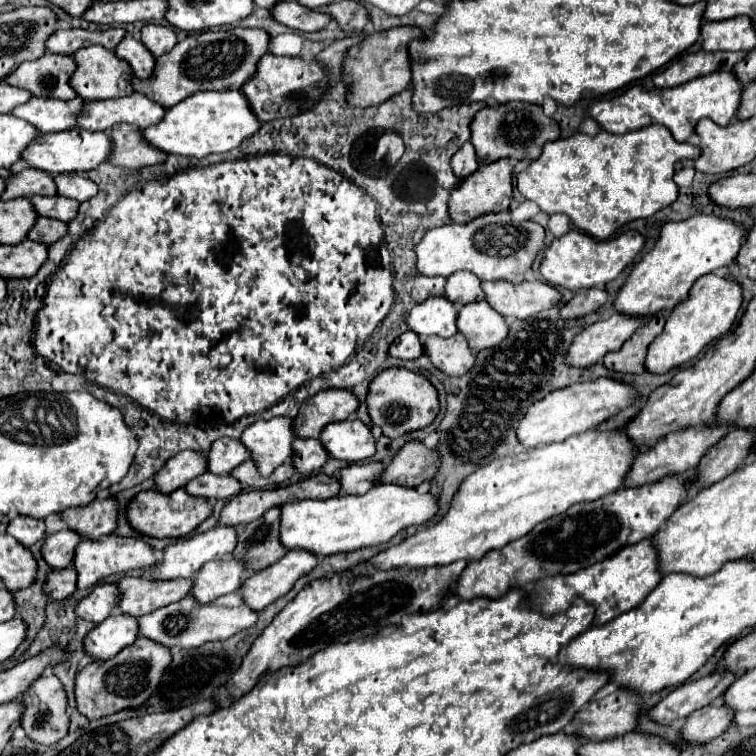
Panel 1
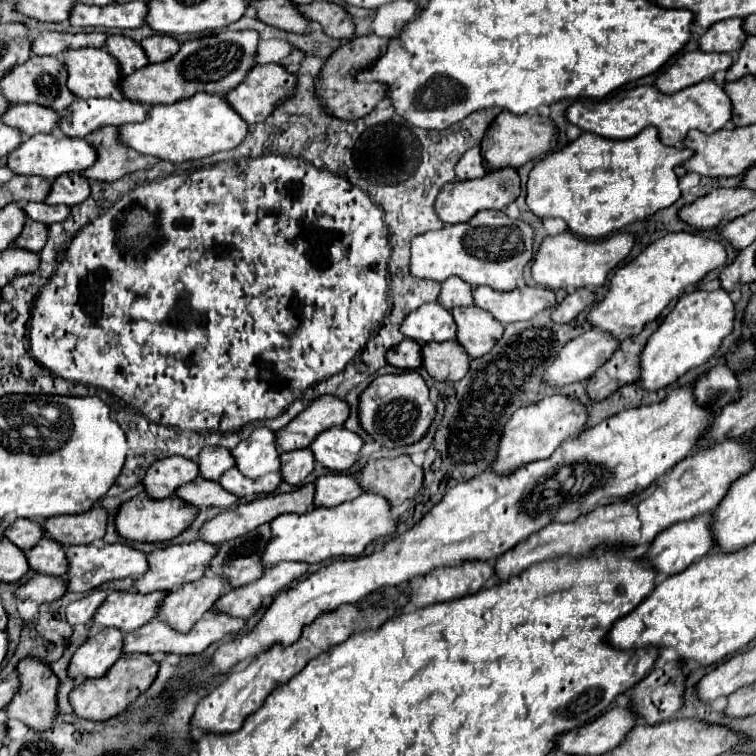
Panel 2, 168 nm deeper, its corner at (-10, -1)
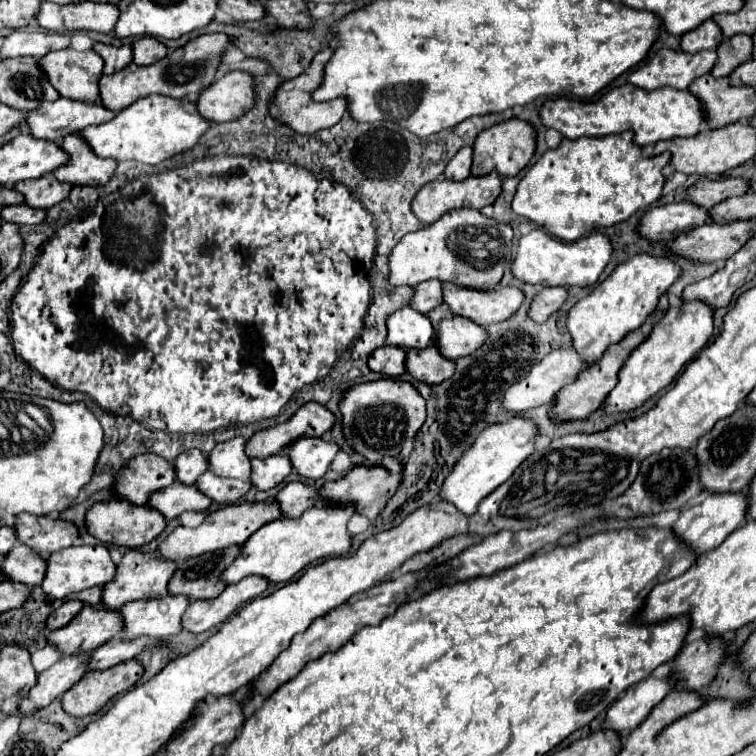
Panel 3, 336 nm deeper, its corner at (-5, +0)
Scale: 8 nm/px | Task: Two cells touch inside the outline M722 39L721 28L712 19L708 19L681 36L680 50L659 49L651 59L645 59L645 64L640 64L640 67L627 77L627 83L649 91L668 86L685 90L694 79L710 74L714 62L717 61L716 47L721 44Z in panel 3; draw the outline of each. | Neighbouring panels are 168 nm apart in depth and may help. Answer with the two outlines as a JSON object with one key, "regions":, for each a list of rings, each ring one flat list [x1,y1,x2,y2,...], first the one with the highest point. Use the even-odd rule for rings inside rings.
{"regions":[[[708,19,681,36,680,51,694,53,701,50,716,50,722,39,721,28,712,19]],[[669,48,659,49,651,59,627,77,627,83,645,90,674,87,685,90,694,79,710,74,717,61,716,50,688,53]]]}

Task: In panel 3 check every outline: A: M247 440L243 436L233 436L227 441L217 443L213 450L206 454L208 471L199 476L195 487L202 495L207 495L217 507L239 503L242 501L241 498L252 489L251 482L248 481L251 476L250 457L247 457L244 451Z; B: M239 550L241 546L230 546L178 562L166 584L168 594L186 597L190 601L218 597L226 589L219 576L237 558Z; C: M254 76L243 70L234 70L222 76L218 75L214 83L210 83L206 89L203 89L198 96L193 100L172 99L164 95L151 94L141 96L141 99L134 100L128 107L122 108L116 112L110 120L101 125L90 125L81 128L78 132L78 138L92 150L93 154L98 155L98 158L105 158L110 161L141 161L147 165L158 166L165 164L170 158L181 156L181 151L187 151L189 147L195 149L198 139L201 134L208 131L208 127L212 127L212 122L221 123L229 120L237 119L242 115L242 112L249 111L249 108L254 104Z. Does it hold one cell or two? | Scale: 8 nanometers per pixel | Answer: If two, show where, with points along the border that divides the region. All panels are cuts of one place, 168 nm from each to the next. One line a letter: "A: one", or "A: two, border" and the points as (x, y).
A: two, border (208, 470), (218, 477), (233, 477), (247, 480)
B: one
C: two, border (193, 100), (196, 110), (206, 120), (211, 122)

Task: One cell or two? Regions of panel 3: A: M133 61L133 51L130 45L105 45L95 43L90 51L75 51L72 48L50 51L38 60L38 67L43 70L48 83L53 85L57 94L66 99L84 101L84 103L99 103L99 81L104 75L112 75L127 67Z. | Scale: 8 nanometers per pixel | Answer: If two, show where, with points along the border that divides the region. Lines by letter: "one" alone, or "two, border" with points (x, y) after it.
A: two, border (91, 50), (101, 58), (103, 63), (102, 75)

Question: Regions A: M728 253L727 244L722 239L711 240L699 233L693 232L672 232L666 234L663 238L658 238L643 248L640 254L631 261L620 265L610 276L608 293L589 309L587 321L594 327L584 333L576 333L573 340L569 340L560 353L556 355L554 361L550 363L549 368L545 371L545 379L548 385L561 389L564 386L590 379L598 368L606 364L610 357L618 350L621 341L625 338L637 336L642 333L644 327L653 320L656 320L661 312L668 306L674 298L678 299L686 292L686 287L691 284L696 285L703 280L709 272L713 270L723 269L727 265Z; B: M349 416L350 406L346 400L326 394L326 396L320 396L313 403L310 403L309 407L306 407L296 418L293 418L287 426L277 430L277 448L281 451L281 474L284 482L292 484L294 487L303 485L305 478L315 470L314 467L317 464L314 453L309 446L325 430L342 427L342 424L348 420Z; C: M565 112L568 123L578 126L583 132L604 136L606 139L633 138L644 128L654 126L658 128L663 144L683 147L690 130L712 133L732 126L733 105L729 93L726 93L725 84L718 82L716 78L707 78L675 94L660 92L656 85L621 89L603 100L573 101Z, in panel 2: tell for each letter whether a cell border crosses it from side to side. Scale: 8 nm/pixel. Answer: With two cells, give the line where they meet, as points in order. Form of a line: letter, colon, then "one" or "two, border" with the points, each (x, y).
A: two, border (594, 327), (596, 326), (601, 330), (608, 331), (620, 341)
B: two, border (308, 447), (299, 447), (281, 453)
C: one

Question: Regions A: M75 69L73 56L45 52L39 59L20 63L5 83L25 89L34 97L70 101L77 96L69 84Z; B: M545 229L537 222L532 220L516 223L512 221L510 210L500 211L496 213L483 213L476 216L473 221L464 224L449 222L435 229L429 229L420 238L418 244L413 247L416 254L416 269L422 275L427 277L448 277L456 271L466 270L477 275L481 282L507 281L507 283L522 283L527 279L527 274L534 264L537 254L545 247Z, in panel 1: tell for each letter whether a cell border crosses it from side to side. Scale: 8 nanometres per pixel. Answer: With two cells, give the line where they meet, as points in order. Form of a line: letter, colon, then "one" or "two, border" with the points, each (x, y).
A: one
B: one

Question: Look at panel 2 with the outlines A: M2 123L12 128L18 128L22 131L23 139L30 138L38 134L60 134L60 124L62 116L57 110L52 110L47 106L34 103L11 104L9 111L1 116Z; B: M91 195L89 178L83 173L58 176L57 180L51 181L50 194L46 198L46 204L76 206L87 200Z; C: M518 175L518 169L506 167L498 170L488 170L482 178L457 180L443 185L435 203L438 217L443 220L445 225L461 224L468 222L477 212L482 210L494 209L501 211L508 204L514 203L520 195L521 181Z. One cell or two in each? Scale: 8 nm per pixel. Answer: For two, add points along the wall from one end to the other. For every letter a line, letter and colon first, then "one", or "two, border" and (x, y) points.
A: one
B: one
C: one

